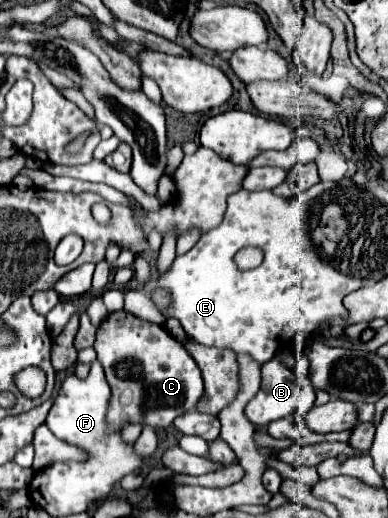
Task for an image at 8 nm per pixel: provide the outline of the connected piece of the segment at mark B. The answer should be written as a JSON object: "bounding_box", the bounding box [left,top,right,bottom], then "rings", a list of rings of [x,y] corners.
{"bounding_box":[245,357,315,427],"rings":[[[275,357],[261,367],[261,389],[257,397],[251,399],[251,403],[247,403],[245,413],[253,425],[265,427],[271,421],[289,417],[291,413],[307,413],[313,405],[315,405],[315,389],[311,387],[311,381],[295,375],[279,357]]]}

